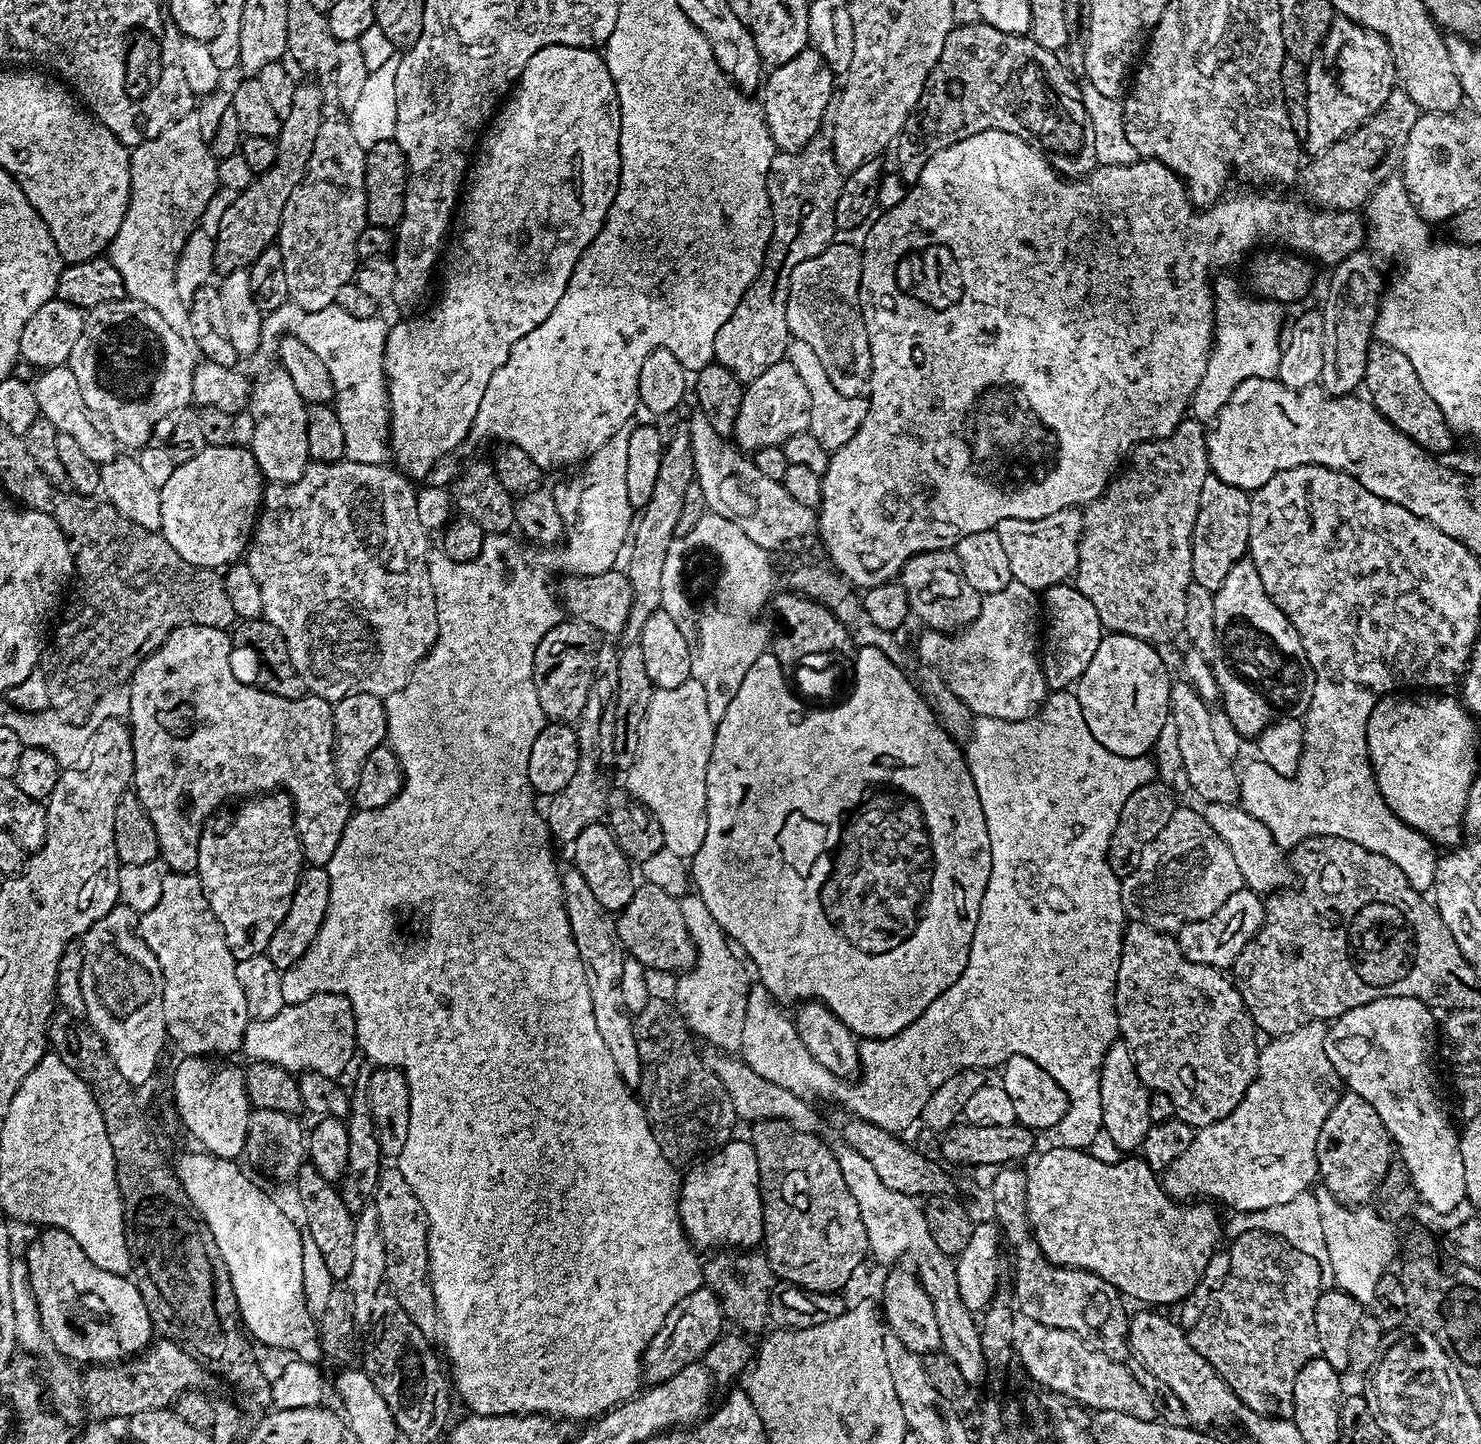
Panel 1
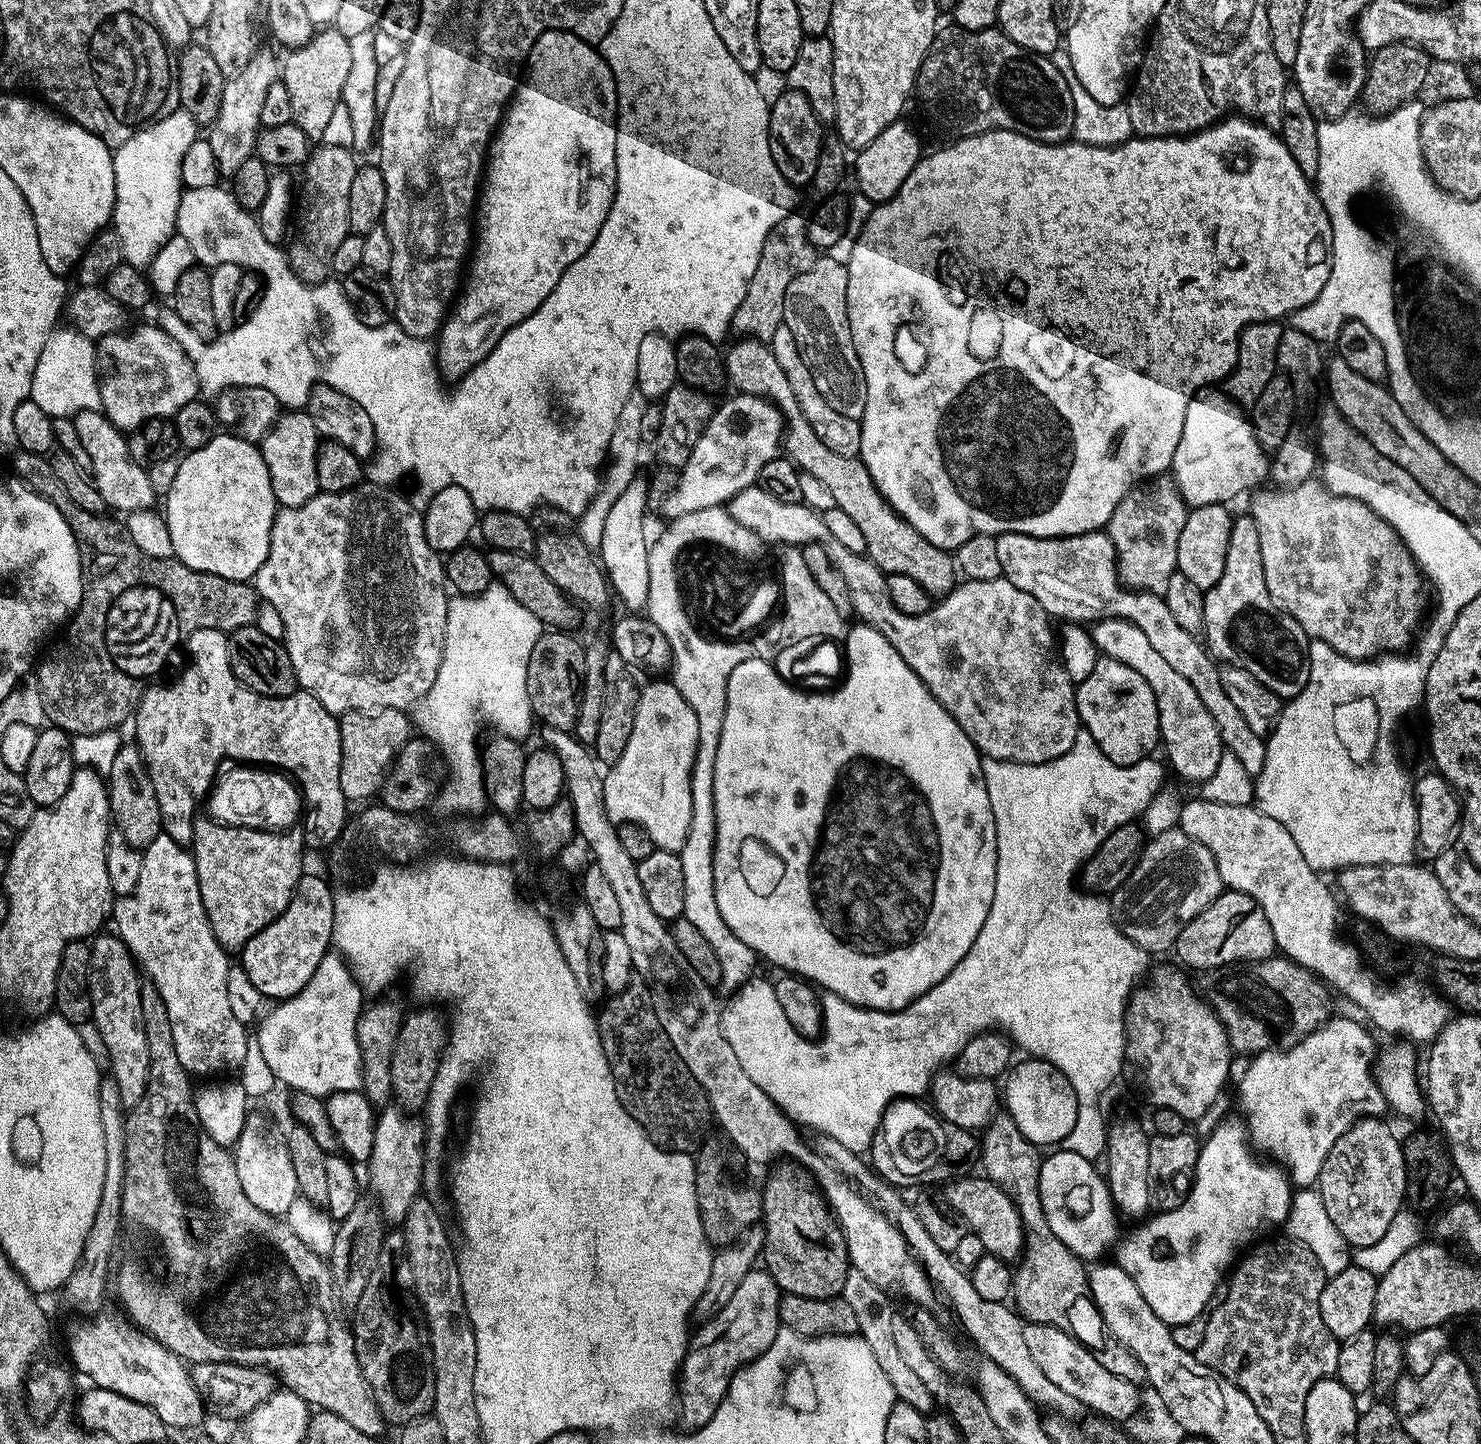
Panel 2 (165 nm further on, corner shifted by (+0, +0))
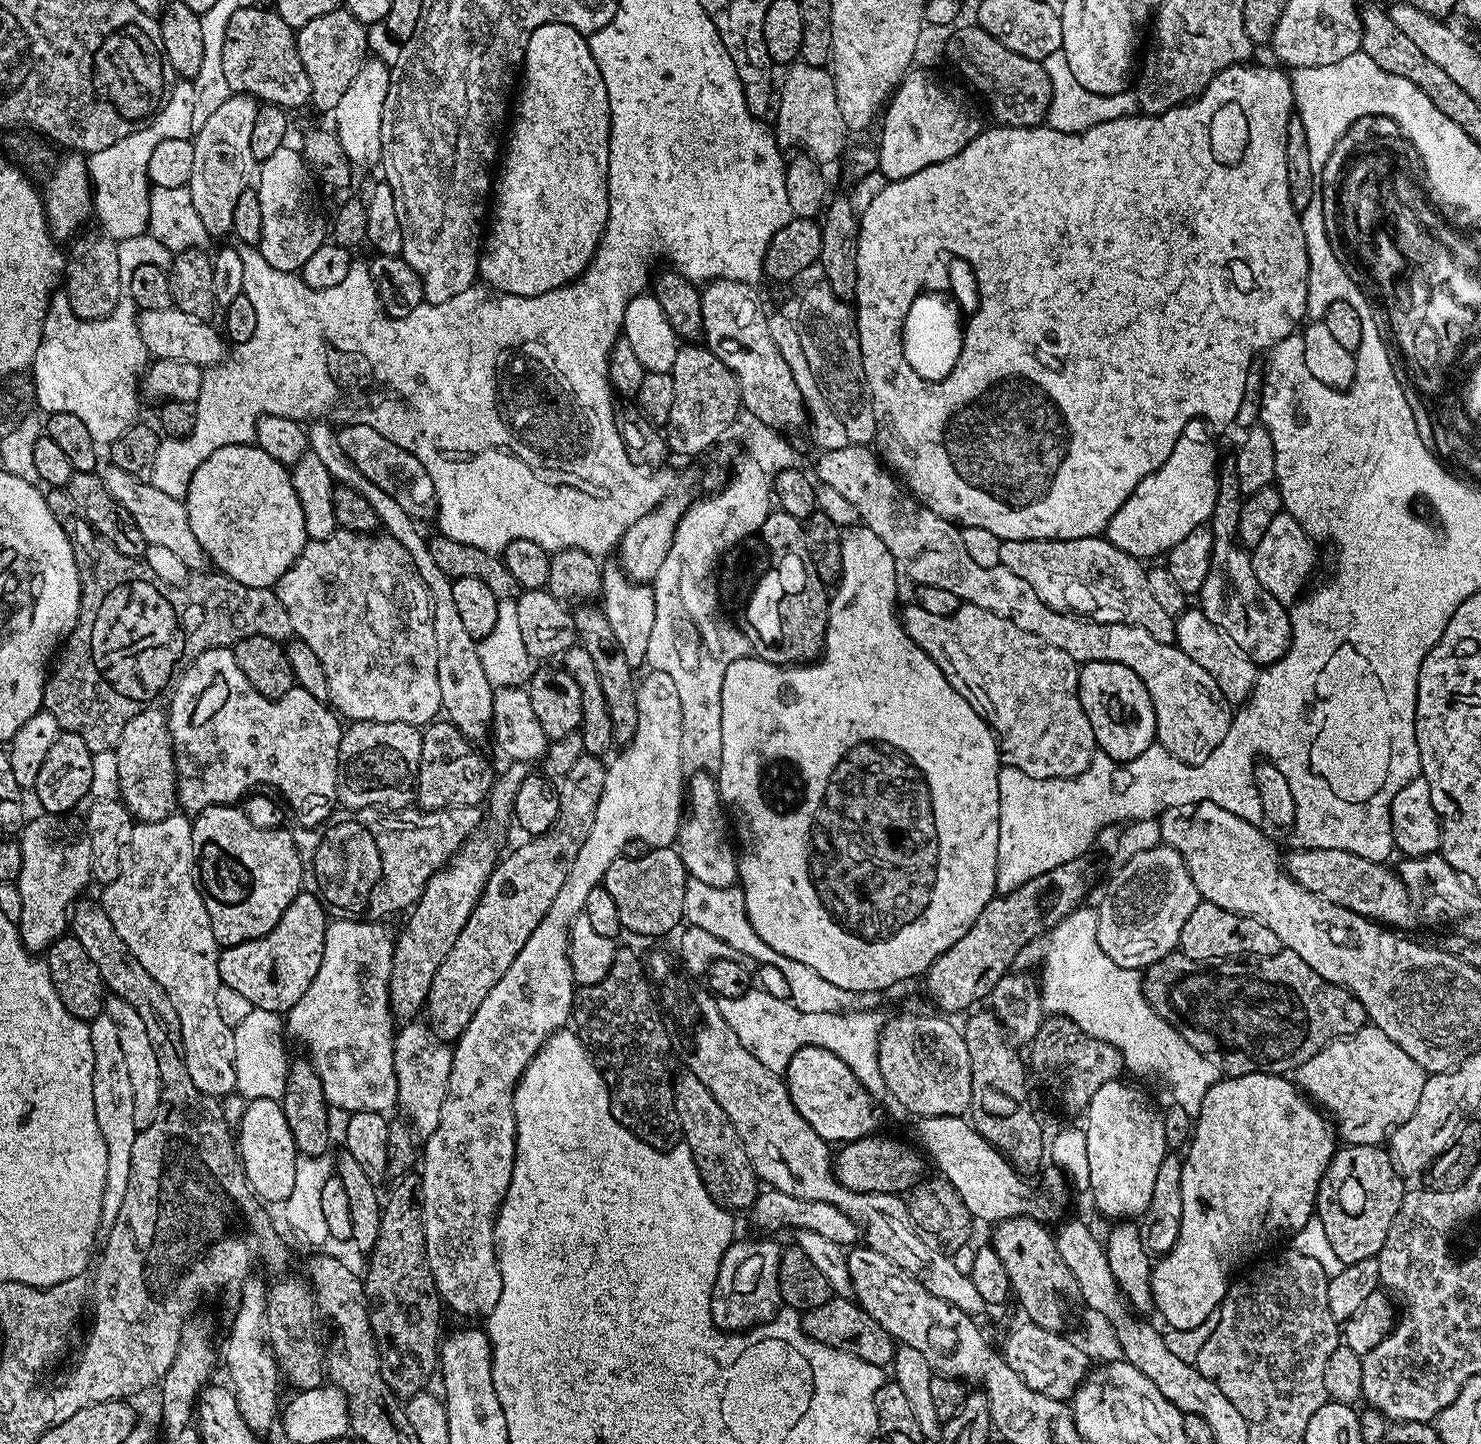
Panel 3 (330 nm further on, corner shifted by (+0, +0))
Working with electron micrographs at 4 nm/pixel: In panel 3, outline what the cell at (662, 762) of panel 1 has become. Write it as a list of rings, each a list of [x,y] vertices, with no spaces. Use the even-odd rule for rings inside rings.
[[[655,670],[645,671],[645,676],[639,681],[636,689],[636,701],[638,702],[638,730],[634,730],[634,738],[623,749],[624,752],[617,758],[613,764],[607,765],[608,773],[606,774],[606,786],[602,790],[602,798],[598,798],[598,814],[594,814],[594,826],[590,826],[590,835],[586,838],[586,843],[582,850],[578,850],[578,859],[575,860],[574,866],[570,866],[570,874],[566,874],[566,882],[562,882],[562,887],[558,889],[558,895],[554,897],[554,902],[550,910],[538,922],[534,934],[526,938],[526,946],[518,950],[518,958],[510,962],[510,970],[498,978],[494,990],[482,998],[482,1006],[470,1018],[466,1030],[460,1035],[460,1039],[455,1041],[452,1048],[452,1069],[450,1070],[450,1082],[448,1083],[448,1093],[446,1102],[442,1102],[441,1120],[438,1122],[437,1129],[432,1136],[427,1137],[425,1146],[422,1148],[422,1179],[424,1182],[424,1237],[426,1238],[426,1254],[428,1255],[428,1265],[432,1271],[432,1277],[436,1283],[436,1289],[440,1291],[440,1299],[445,1305],[448,1304],[460,1316],[480,1316],[487,1317],[488,1313],[494,1310],[498,1304],[498,1298],[502,1296],[502,1274],[498,1270],[496,1261],[496,1243],[494,1242],[494,1226],[496,1225],[496,1215],[500,1209],[500,1204],[504,1200],[506,1190],[512,1181],[512,1171],[514,1170],[514,1158],[516,1157],[516,1119],[514,1118],[514,1094],[516,1086],[520,1079],[524,1077],[526,1066],[538,1054],[538,1050],[548,1041],[549,1036],[561,1031],[564,1024],[569,1023],[570,1017],[574,1012],[574,993],[578,985],[576,979],[572,976],[572,959],[568,956],[568,938],[572,923],[583,913],[586,906],[586,897],[589,896],[590,890],[594,890],[603,881],[606,870],[610,870],[610,862],[618,858],[626,846],[626,842],[631,840],[641,840],[646,842],[649,849],[666,848],[676,843],[676,836],[680,832],[680,822],[682,813],[686,808],[686,773],[684,763],[682,762],[682,702],[678,702],[678,690],[674,686],[670,674],[662,674]]]

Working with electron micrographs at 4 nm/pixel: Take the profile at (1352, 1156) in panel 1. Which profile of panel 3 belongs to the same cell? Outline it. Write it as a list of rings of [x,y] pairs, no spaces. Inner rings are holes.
[[[1350,1144],[1341,1147],[1328,1163],[1328,1169],[1320,1177],[1314,1212],[1326,1229],[1330,1246],[1345,1265],[1379,1257],[1386,1242],[1386,1234],[1390,1234],[1390,1222],[1394,1222],[1394,1214],[1398,1214],[1398,1206],[1402,1206],[1406,1191],[1404,1181],[1405,1177],[1396,1167],[1389,1149],[1379,1144]]]

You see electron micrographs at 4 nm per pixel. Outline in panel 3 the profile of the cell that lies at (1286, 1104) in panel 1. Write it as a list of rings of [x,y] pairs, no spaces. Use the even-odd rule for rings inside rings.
[[[1374,1026],[1330,1042],[1294,1073],[1296,1087],[1327,1113],[1345,1145],[1383,1145],[1392,1130],[1414,1114],[1425,1079],[1424,1068]]]

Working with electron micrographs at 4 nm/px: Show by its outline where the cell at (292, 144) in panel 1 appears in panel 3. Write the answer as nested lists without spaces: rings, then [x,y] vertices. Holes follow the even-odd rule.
[[[341,6],[300,27],[296,32],[296,45],[298,58],[302,58],[302,66],[306,66],[306,74],[310,78],[311,107],[316,107],[320,112],[331,113],[370,56],[366,25],[358,22],[354,14]]]

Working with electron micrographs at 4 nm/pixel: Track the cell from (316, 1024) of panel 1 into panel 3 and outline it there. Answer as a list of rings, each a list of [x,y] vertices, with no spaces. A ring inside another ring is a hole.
[[[333,919],[326,930],[324,939],[324,953],[322,954],[322,966],[310,982],[310,990],[298,998],[298,1002],[286,1013],[286,1032],[289,1037],[292,1036],[305,1048],[307,1059],[311,1060],[318,1078],[322,1082],[324,1099],[333,1109],[341,1108],[344,1114],[353,1112],[383,1112],[391,1113],[391,1108],[397,1107],[398,1098],[398,1078],[394,1076],[394,1017],[391,1010],[391,1003],[388,1001],[388,983],[390,982],[392,968],[392,953],[394,936],[384,929],[385,925],[380,922],[369,922],[367,920],[337,920]]]

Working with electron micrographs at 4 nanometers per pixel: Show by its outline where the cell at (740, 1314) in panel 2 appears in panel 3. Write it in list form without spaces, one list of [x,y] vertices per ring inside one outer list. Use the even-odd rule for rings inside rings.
[[[764,1238],[768,1240],[740,1240],[737,1239],[731,1246],[726,1250],[726,1254],[722,1258],[722,1262],[718,1266],[718,1278],[714,1282],[714,1290],[712,1291],[712,1297],[710,1298],[710,1314],[714,1318],[716,1327],[729,1333],[735,1334],[735,1332],[744,1332],[747,1328],[752,1330],[759,1329],[760,1325],[769,1323],[777,1312],[782,1307],[782,1301],[780,1298],[780,1254],[782,1251],[781,1245],[776,1245],[772,1238]]]

